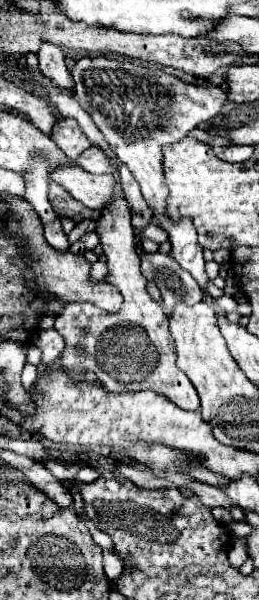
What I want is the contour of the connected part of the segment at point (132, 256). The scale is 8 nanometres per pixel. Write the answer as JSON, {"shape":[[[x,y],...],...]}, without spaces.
{"shape":[[[120,183],[114,187],[114,195],[116,201],[102,211],[102,219],[98,221],[98,237],[108,259],[108,277],[104,281],[120,289],[124,305],[112,319],[92,303],[70,303],[64,313],[56,317],[54,329],[66,341],[66,349],[60,359],[62,369],[74,377],[94,371],[108,391],[152,389],[166,395],[180,409],[194,411],[200,407],[200,399],[186,373],[176,367],[176,351],[174,339],[168,331],[168,315],[164,307],[152,301],[146,291],[146,279],[140,273],[140,259],[136,255],[136,237],[130,225],[128,203],[124,201]]]}

